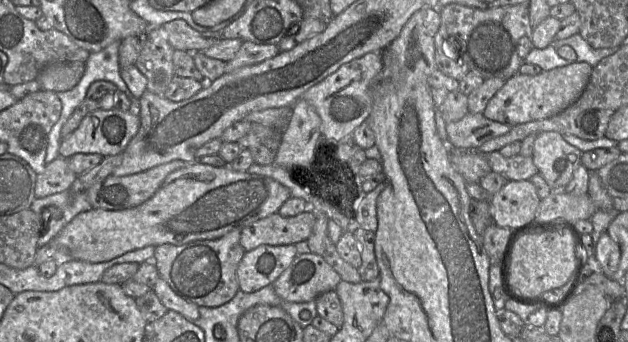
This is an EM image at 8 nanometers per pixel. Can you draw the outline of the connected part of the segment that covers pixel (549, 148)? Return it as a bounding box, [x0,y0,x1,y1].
[533,131,582,191]

